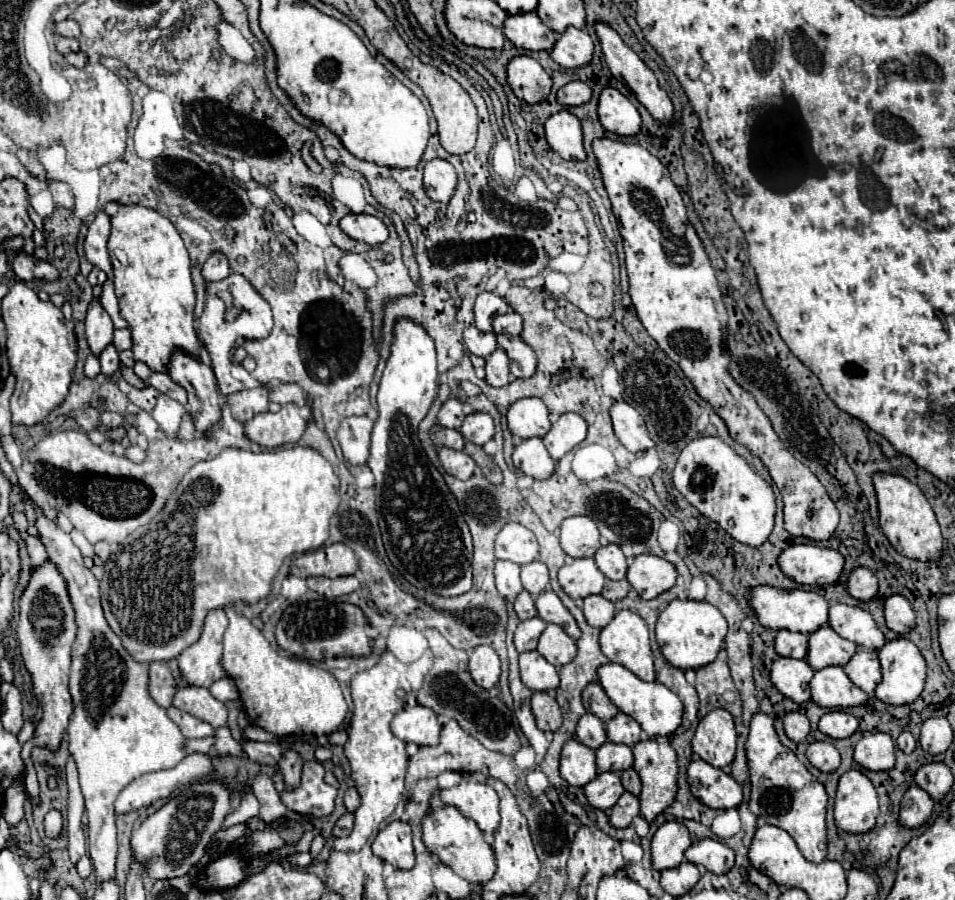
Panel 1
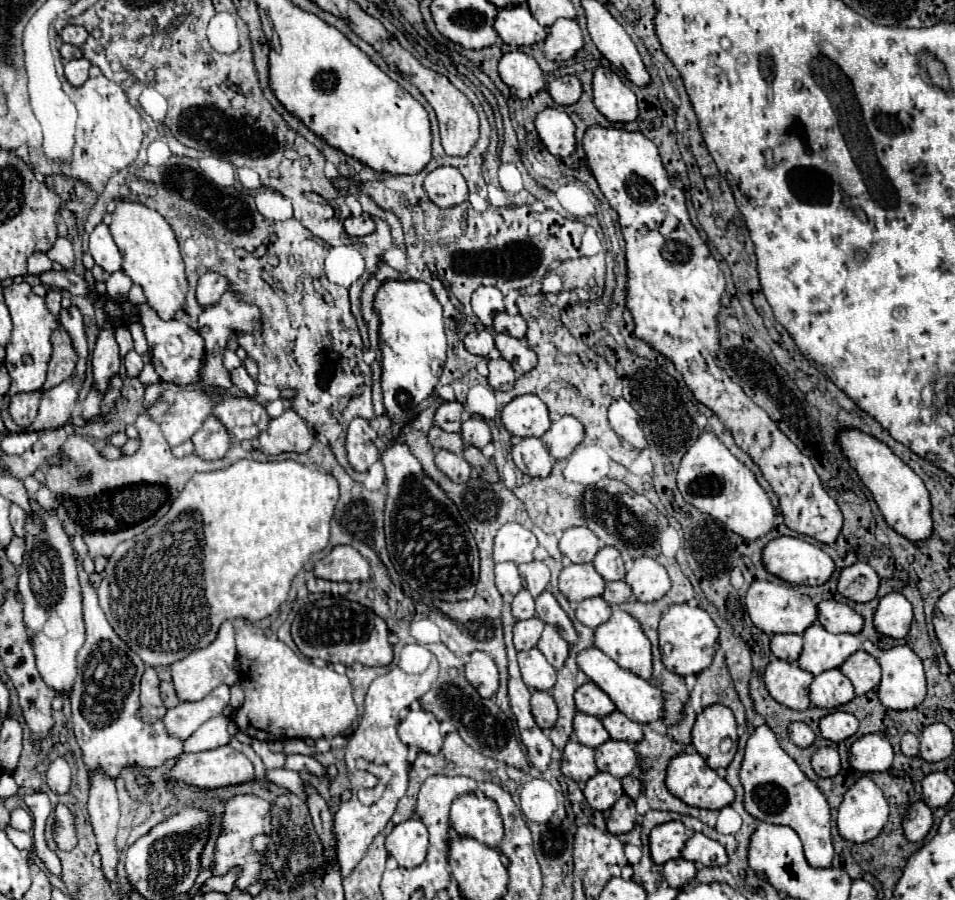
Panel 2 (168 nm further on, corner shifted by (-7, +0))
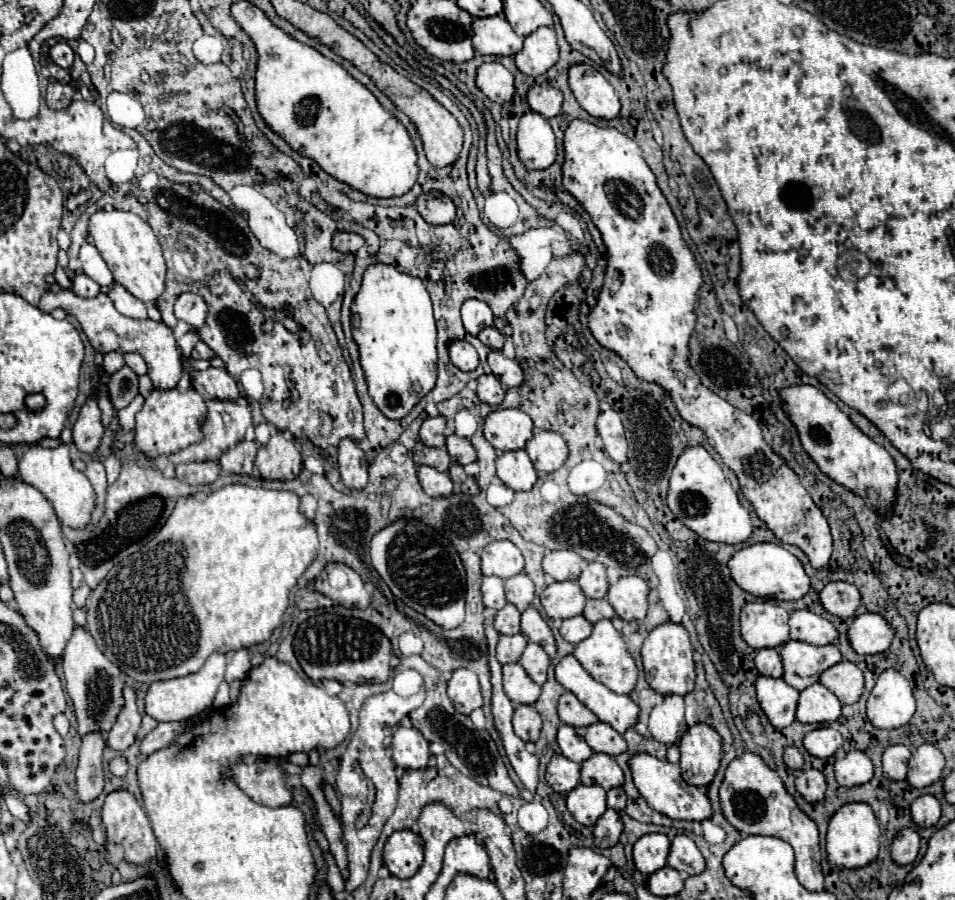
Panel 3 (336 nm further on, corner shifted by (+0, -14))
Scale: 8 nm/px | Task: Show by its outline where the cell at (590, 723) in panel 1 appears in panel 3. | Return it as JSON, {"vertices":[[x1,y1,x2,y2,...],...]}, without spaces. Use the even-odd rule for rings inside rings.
{"vertices":[[560,726,556,742,560,746,560,752,578,764,582,764,584,760,588,760,594,754,592,748,586,744,586,740,580,736,580,732,572,726]]}

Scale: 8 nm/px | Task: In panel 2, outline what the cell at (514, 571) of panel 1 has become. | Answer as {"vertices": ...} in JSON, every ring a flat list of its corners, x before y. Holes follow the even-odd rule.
{"vertices":[[495,558,494,559,494,563,495,563,495,568,494,568,494,572,495,572,495,584,497,586,497,588,499,588,499,592,503,597,504,600,504,604,505,603,509,603,511,604,510,598,514,597,520,590,521,590,521,576,519,576,519,570,517,570,517,564,515,564,515,562,495,562]]}

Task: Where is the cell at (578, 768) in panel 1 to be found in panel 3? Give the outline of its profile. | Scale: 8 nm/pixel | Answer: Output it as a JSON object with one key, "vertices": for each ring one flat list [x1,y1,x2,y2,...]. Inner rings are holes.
{"vertices":[[554,754,546,768,546,782,558,794,568,794,580,784,580,764,564,758,562,754]]}

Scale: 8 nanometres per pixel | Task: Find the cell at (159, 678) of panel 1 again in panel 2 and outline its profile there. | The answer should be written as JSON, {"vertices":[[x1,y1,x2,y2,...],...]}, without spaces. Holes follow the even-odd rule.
{"vertices":[[147,668,141,680,141,718,147,722,153,722,157,718,163,718,167,708,163,704,163,692,159,688,161,680,155,668]]}

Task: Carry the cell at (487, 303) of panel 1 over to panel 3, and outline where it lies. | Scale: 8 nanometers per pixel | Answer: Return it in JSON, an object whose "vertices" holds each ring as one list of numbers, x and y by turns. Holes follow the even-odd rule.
{"vertices":[[466,300,462,304,462,322,464,322,464,328,472,334,472,336,478,336,478,332,486,326,492,326,494,322,494,316,492,316,492,310,486,302,480,302,480,300]]}

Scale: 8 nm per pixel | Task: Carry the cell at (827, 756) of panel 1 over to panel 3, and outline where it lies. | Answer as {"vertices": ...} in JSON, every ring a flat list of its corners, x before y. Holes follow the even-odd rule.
{"vertices":[[802,770,796,778,796,790,806,802,820,802,826,792,824,774,818,770]]}

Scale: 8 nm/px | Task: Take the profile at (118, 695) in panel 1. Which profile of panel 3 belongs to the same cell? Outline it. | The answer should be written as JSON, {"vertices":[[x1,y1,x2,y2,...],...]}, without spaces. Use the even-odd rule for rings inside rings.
{"vertices":[[76,628,66,644,64,678,66,678,66,690,74,702,78,732,86,734,92,730,100,730,106,736,116,720,116,714,124,704,122,702,124,674,112,662,108,662,108,658,98,650,90,632,84,628]]}

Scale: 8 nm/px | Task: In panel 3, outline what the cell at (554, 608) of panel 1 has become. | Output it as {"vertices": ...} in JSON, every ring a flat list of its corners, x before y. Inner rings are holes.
{"vertices":[[528,606,528,608,522,612,520,630,522,630,522,634,524,634,530,642,540,644,550,658,556,656,554,636,552,636,552,632,550,632,548,624,544,622,544,618,538,614,538,610,536,610,534,606]]}

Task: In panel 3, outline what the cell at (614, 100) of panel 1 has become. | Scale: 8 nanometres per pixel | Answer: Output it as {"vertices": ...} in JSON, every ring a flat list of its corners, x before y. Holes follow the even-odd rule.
{"vertices":[[572,64,568,86,578,104,596,118,614,118,620,112,620,100,612,84,590,64]]}

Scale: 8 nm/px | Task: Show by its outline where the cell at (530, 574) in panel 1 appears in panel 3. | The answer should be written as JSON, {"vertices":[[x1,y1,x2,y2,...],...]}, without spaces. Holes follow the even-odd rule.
{"vertices":[[522,572,518,576,504,580,504,598,506,604,514,604,520,612,524,612,534,600,534,582]]}

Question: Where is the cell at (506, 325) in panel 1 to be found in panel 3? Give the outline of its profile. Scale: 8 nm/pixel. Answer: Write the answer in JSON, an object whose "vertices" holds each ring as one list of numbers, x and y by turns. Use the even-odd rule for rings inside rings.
{"vertices":[[490,326,490,328,484,328,484,330,478,334,478,340,480,340,482,344,490,346,492,350,502,350,506,338,504,338,494,326]]}

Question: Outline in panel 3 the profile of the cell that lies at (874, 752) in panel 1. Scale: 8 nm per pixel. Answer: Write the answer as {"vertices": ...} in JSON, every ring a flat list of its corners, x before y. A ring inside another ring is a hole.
{"vertices":[[848,752,844,758,838,758,834,762,834,774,840,786,860,786,872,780,874,766,872,760,864,752]]}

